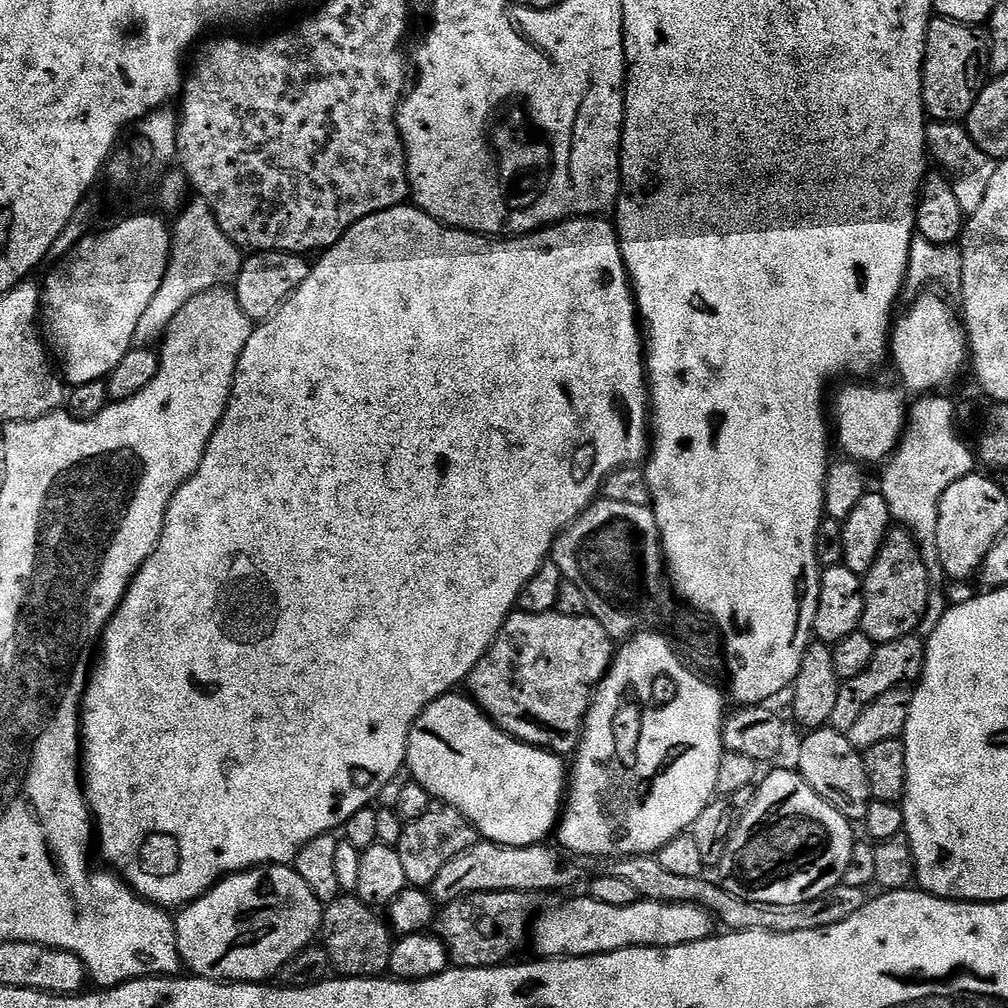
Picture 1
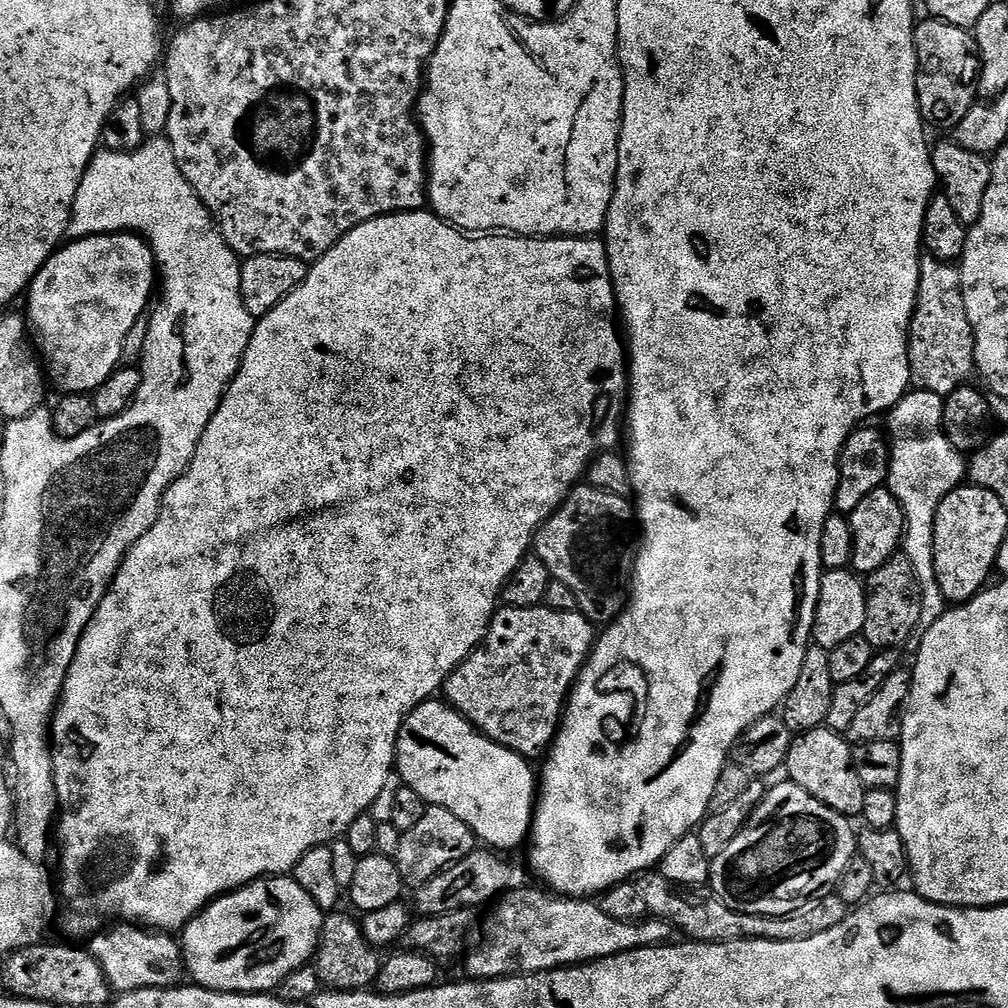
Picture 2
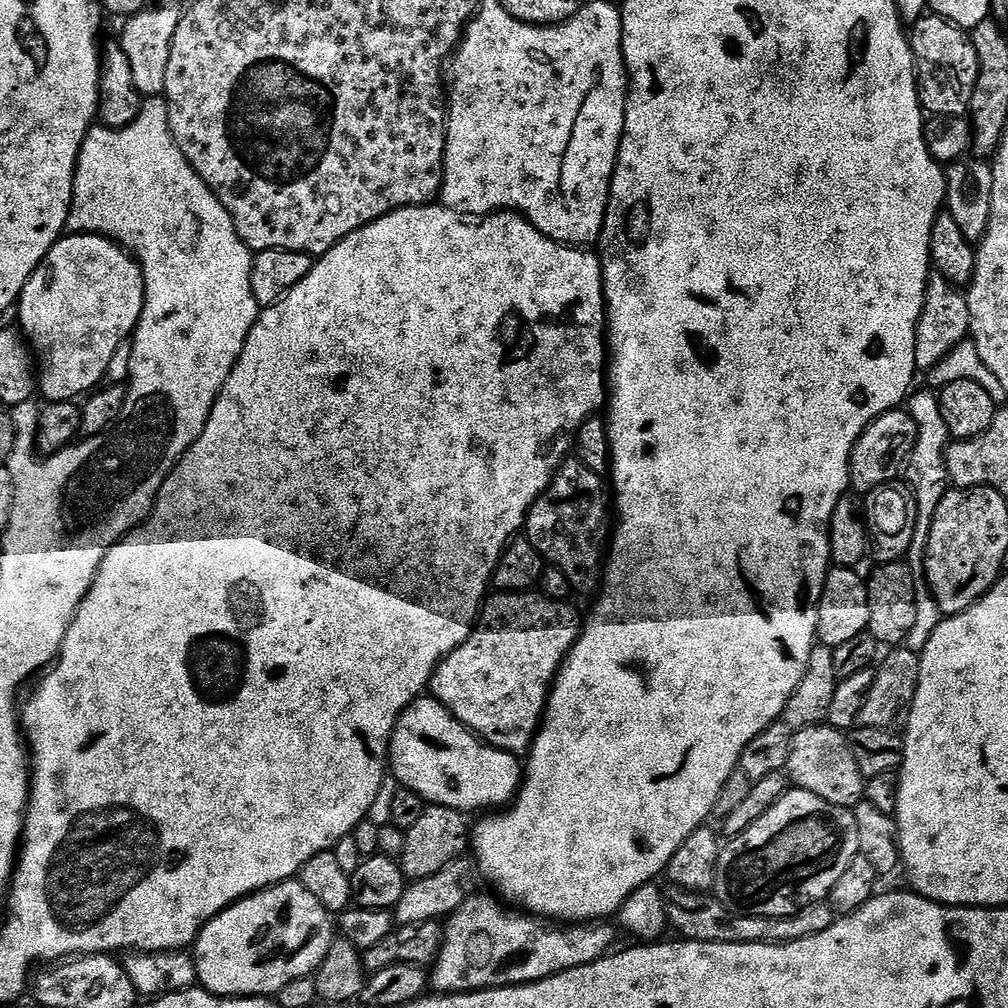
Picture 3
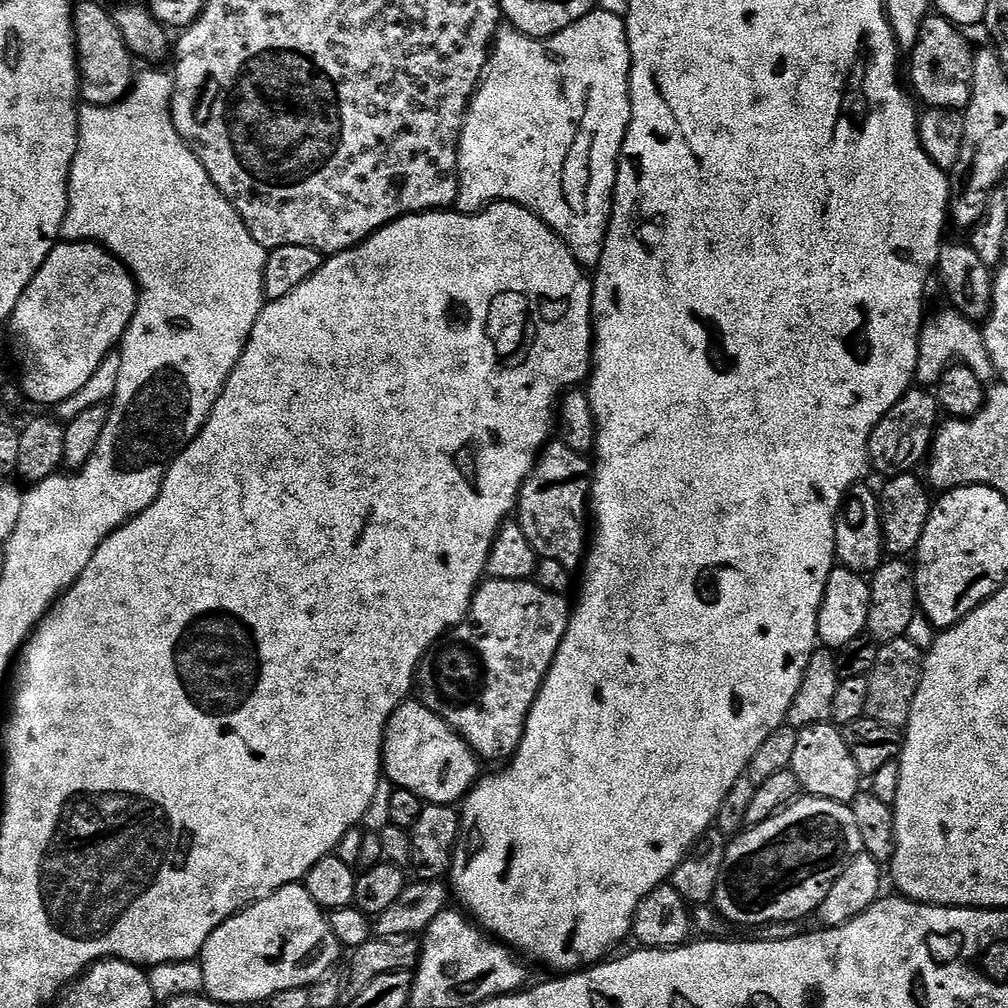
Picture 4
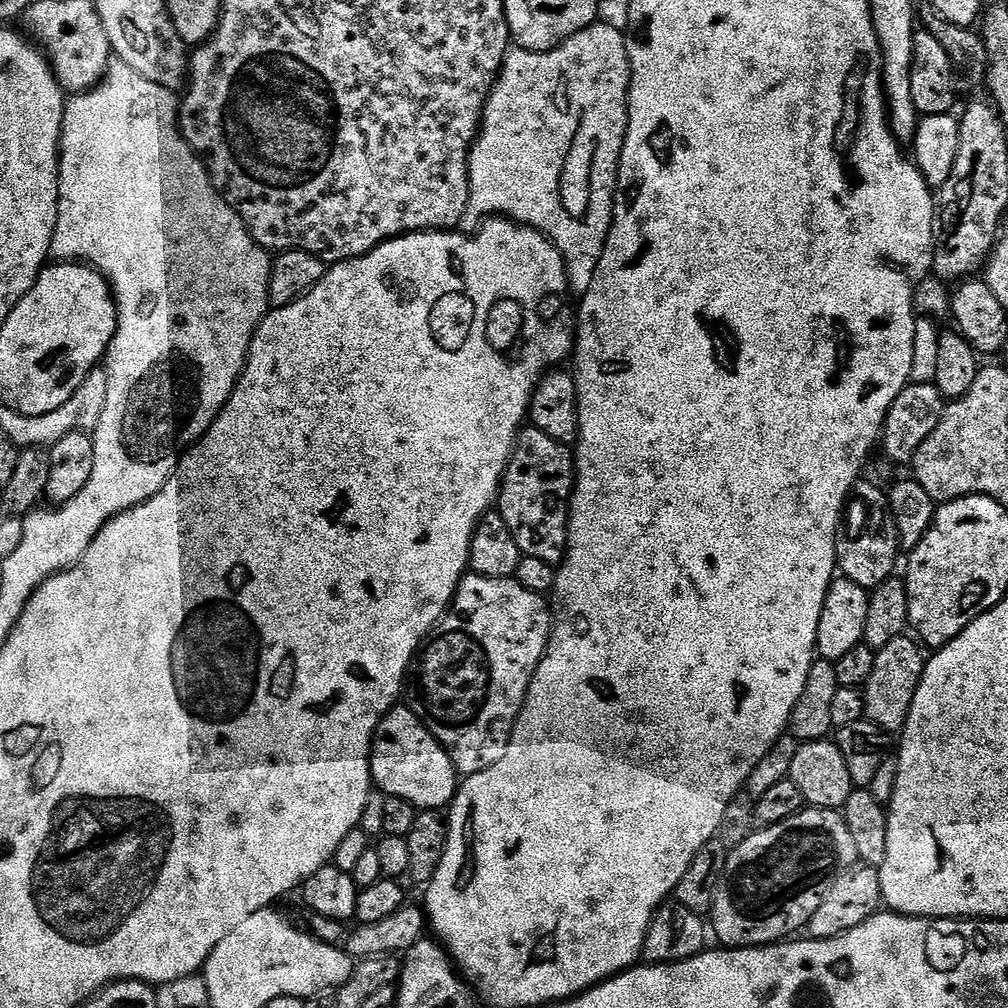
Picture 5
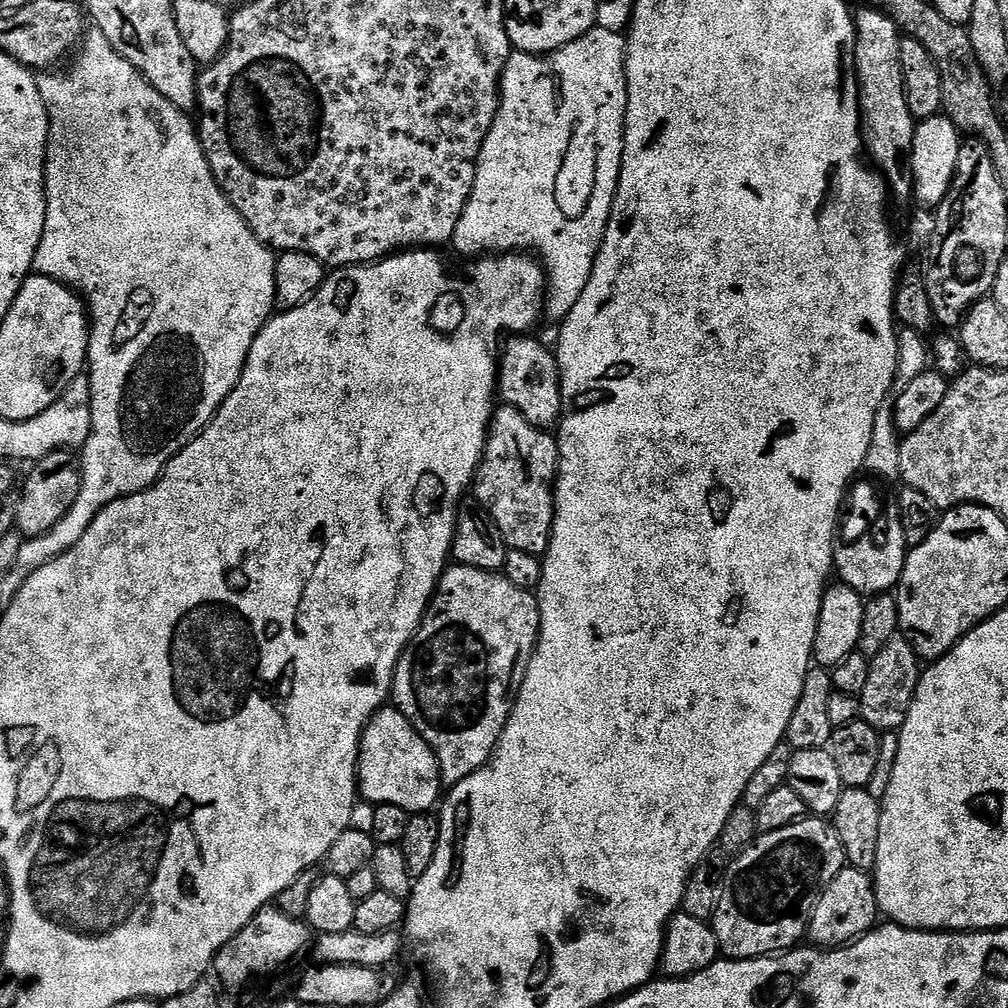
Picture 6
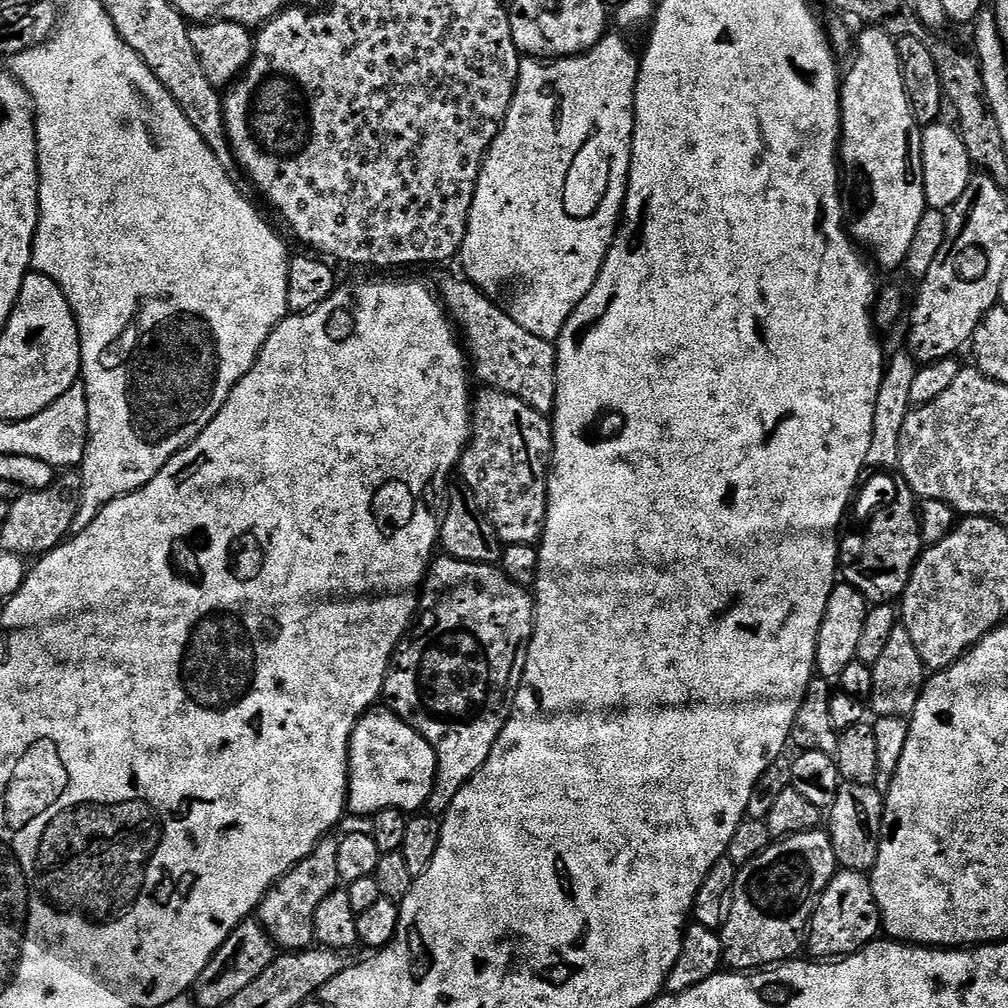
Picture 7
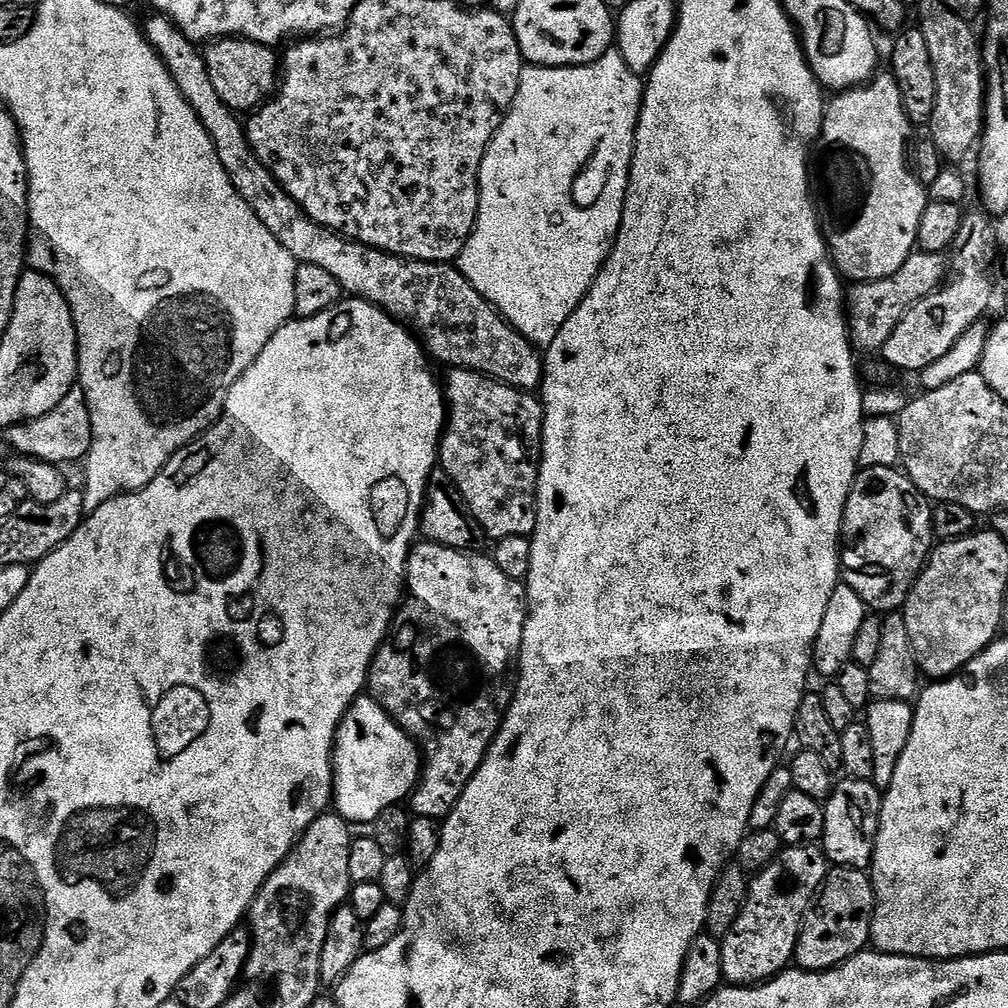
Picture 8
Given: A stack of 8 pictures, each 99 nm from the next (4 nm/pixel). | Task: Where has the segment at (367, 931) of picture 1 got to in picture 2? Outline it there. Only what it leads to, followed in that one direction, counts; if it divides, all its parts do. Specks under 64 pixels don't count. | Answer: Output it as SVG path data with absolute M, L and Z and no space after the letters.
M332 910L324 917L320 947L314 957L314 967L320 973L321 985L341 992L368 990L380 977L382 956L364 933L363 923L345 910Z

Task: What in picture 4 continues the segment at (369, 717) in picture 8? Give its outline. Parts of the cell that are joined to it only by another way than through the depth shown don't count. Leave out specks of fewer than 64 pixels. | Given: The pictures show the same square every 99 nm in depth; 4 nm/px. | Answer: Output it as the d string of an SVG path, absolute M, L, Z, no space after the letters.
M419 699L405 700L388 719L384 731L382 772L387 779L389 776L393 780L396 788L409 791L428 804L452 806L471 792L472 785L481 775L479 766L476 754L441 716L436 716Z

